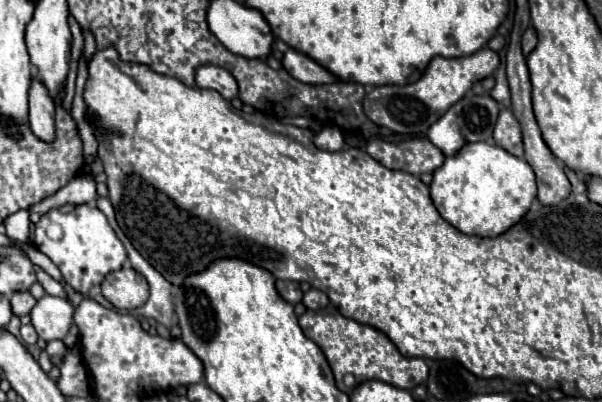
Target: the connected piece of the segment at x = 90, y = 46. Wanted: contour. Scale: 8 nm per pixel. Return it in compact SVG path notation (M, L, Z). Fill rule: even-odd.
M82 31L84 37L84 48L83 48L83 56L85 58L86 64L92 58L96 51L96 41L92 33L89 31Z

